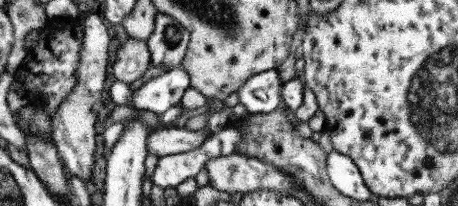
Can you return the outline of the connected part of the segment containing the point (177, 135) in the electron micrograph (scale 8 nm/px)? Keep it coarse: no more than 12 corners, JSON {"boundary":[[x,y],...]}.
{"boundary":[[160,127],[147,137],[155,158],[193,150],[209,130]]}

